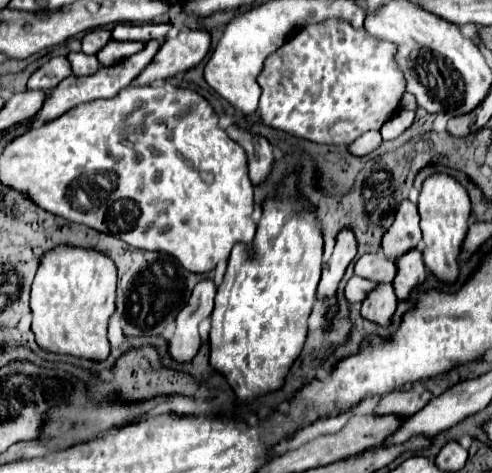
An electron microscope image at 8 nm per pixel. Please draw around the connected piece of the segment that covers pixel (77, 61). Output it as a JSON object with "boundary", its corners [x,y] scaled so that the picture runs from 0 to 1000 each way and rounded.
{"boundary":[[[138,112],[134,116],[146,142],[146,154],[154,163],[171,163],[171,159],[191,159],[203,142],[195,116],[171,116],[171,112]]]}

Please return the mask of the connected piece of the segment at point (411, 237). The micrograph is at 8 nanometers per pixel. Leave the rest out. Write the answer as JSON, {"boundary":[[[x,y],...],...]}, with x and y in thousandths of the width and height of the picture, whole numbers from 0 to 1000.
{"boundary":[[[821,421],[805,446],[805,463],[797,480],[780,493],[780,505],[776,505],[776,522],[789,548],[805,548],[809,539],[850,518],[850,510],[858,505],[850,467],[854,467],[850,433],[837,429],[833,421]]]}

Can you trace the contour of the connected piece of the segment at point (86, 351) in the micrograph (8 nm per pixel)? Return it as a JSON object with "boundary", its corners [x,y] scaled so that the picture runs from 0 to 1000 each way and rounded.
{"boundary":[[[118,518],[98,526],[77,556],[65,598],[61,653],[73,725],[93,742],[142,746],[179,759],[215,759],[224,729],[215,717],[220,670],[236,636],[236,556],[195,526]]]}

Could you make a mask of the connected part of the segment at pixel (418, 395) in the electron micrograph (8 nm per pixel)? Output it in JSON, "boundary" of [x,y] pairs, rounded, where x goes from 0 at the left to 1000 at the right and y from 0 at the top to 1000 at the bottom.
{"boundary":[[[862,818],[813,822],[780,835],[760,865],[760,877],[805,877],[809,886],[829,886],[846,869],[862,865],[874,852],[878,835]]]}

